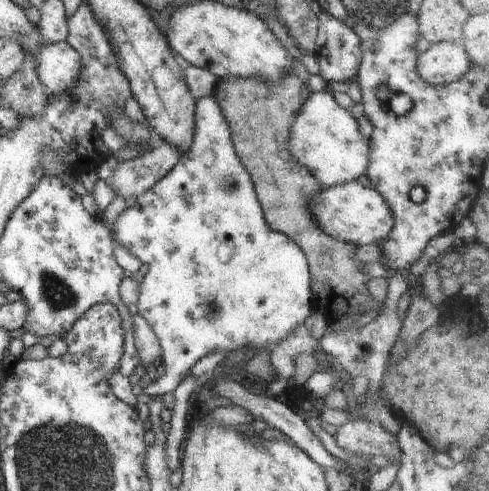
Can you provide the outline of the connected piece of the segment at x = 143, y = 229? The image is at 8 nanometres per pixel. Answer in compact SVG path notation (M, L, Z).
M213 95L199 98L195 102L195 130L193 141L189 150L184 153L174 168L171 168L150 190L144 191L137 198L137 202L131 208L125 209L116 220L116 234L118 239L136 258L142 263L148 264L149 271L145 274L141 282L141 293L139 296L138 312L142 318L146 319L152 327L153 333L158 337L162 354L160 364L162 371L157 382L153 382L142 390L143 394L149 396L159 396L166 392L173 392L186 376L188 376L191 368L206 354L221 350L227 352L226 356L231 357L251 357L260 351L269 350L274 347L274 343L288 334L306 318L310 316L313 308L313 296L310 286L310 276L308 272L309 266L305 254L293 240L290 240L285 234L272 230L268 226L257 194L249 175L249 172L242 166L240 159L235 153L233 142L231 139L230 129L228 128L226 119L216 102Z

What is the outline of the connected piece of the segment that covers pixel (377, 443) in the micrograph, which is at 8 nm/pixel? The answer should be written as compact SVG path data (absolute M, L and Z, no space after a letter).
M354 419L339 426L335 444L350 453L382 455L400 458L396 436L392 436L382 425L366 419Z

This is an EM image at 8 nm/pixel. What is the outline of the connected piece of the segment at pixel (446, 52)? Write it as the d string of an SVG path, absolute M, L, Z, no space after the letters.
M442 41L419 53L418 74L429 85L445 85L458 81L470 68L470 60L461 43Z

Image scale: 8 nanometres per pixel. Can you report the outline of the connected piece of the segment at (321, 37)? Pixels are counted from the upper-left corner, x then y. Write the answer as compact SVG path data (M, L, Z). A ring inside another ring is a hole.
M315 6L318 23L314 56L326 81L346 81L357 75L362 56L359 36L342 21Z

